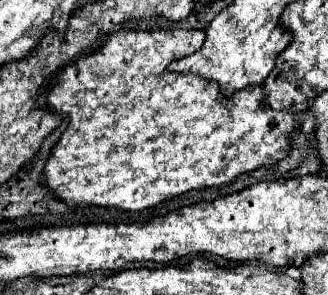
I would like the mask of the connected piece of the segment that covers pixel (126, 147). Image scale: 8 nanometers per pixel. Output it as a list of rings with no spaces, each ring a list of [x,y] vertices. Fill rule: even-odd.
[[[120,29],[108,35],[98,51],[68,65],[48,95],[50,107],[66,113],[70,123],[44,167],[46,187],[66,205],[86,203],[140,211],[192,189],[218,187],[242,173],[288,157],[290,139],[304,121],[296,111],[272,109],[262,85],[242,89],[236,97],[224,101],[216,81],[168,71],[174,59],[196,53],[204,39],[206,33],[202,29]]]

